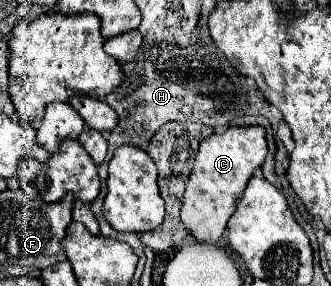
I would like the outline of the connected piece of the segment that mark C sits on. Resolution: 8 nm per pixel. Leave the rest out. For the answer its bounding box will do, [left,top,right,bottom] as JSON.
[181,126,267,244]

